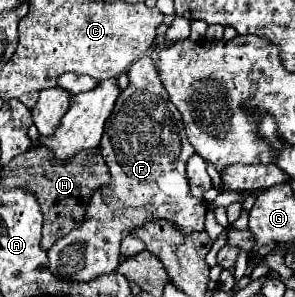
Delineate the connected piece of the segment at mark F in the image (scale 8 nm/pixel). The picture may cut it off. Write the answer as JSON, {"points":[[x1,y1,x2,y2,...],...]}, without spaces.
{"points":[[150,57,136,61,128,71,128,79,130,79,130,85,118,95,114,111,108,117,108,123,104,127,104,135,100,141,100,151,110,169,112,181,90,197,86,213,84,213,84,221,80,223,80,227,60,237,60,241,56,241,52,249,48,251,50,271,54,275,60,275,60,279,88,281,88,279,94,279,96,275,116,271,116,267,120,265,120,241,132,235,138,227,144,227,148,221,160,221,160,219,170,221,172,225,176,225,176,229,182,235,204,231,206,203,196,199,190,193,188,179,186,179,186,161,190,159,190,155,194,155,194,151,184,135,180,111,176,111,176,107,170,103,164,87,160,87,160,79,156,75,156,67]]}

